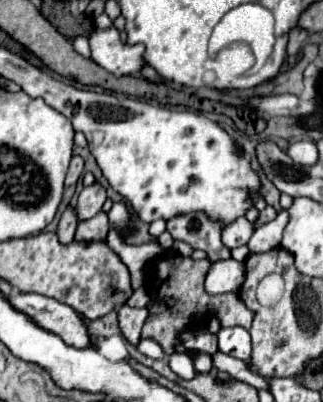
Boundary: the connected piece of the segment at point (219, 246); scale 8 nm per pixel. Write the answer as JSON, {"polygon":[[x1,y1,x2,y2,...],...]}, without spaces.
{"polygon":[[201,212,169,220,167,230,173,240,183,240,193,248,205,250,211,262,231,258,231,250,221,242,221,228,217,228,217,224,213,224,207,216,201,216]]}

